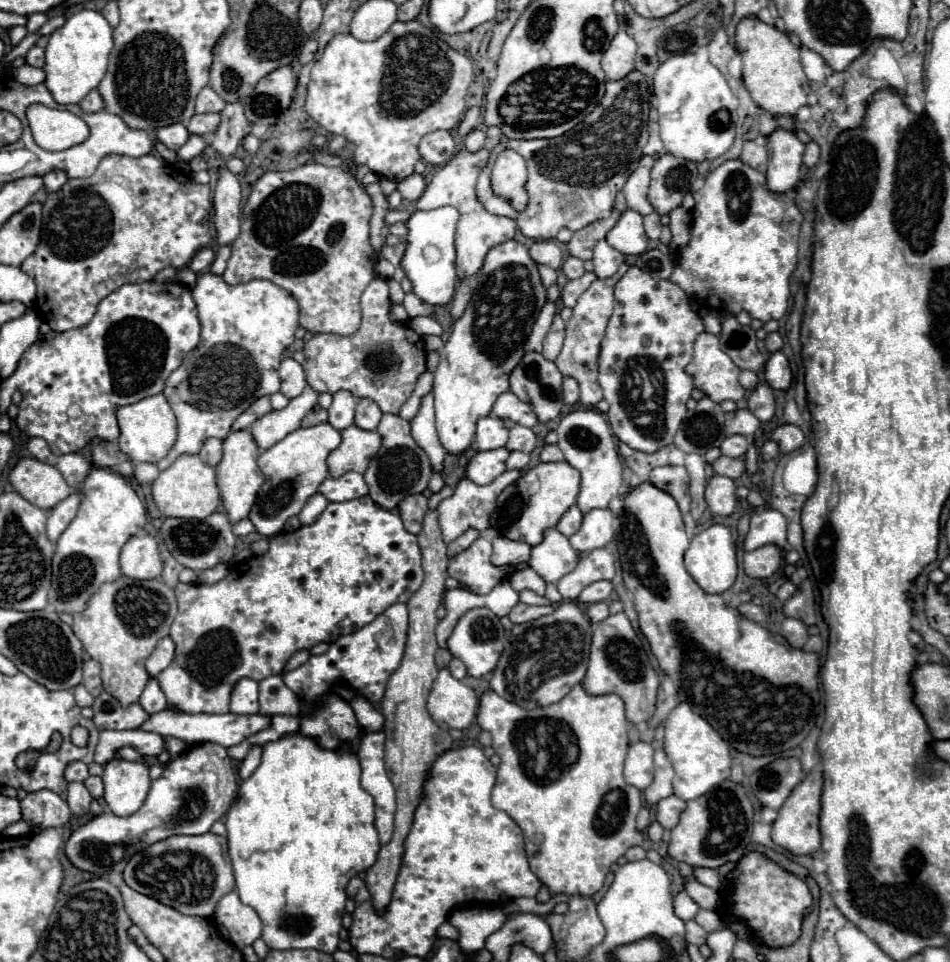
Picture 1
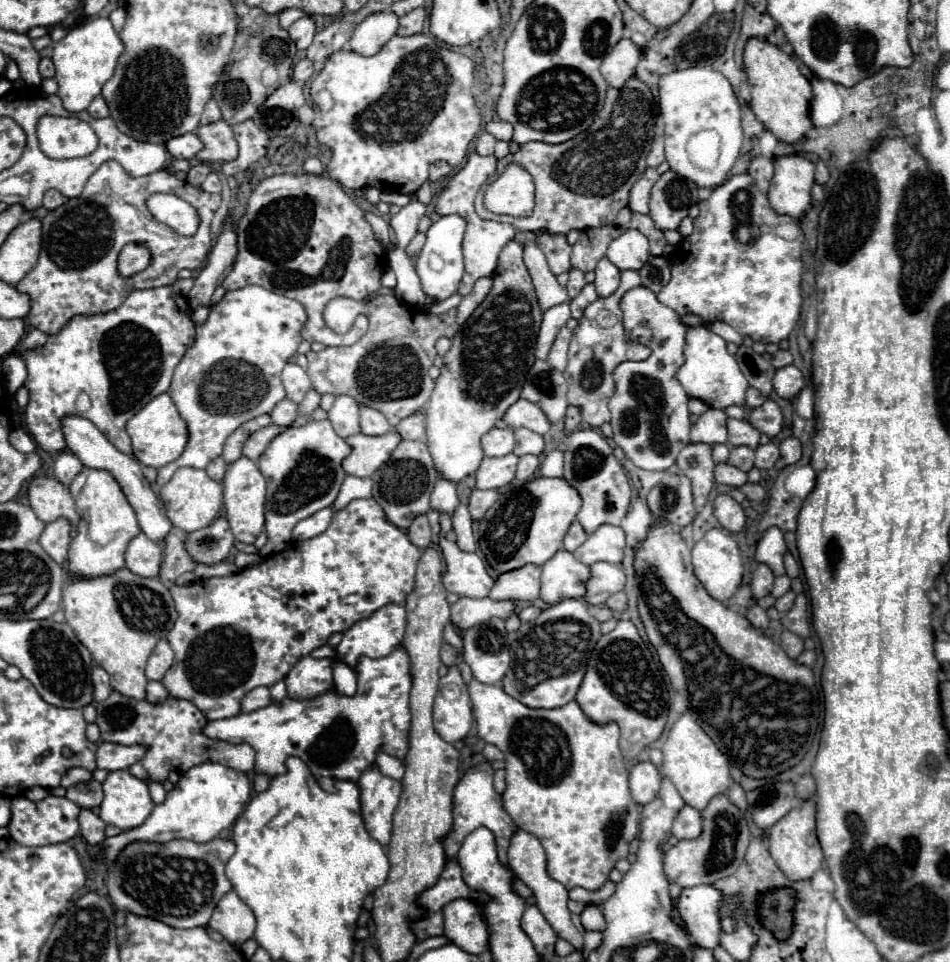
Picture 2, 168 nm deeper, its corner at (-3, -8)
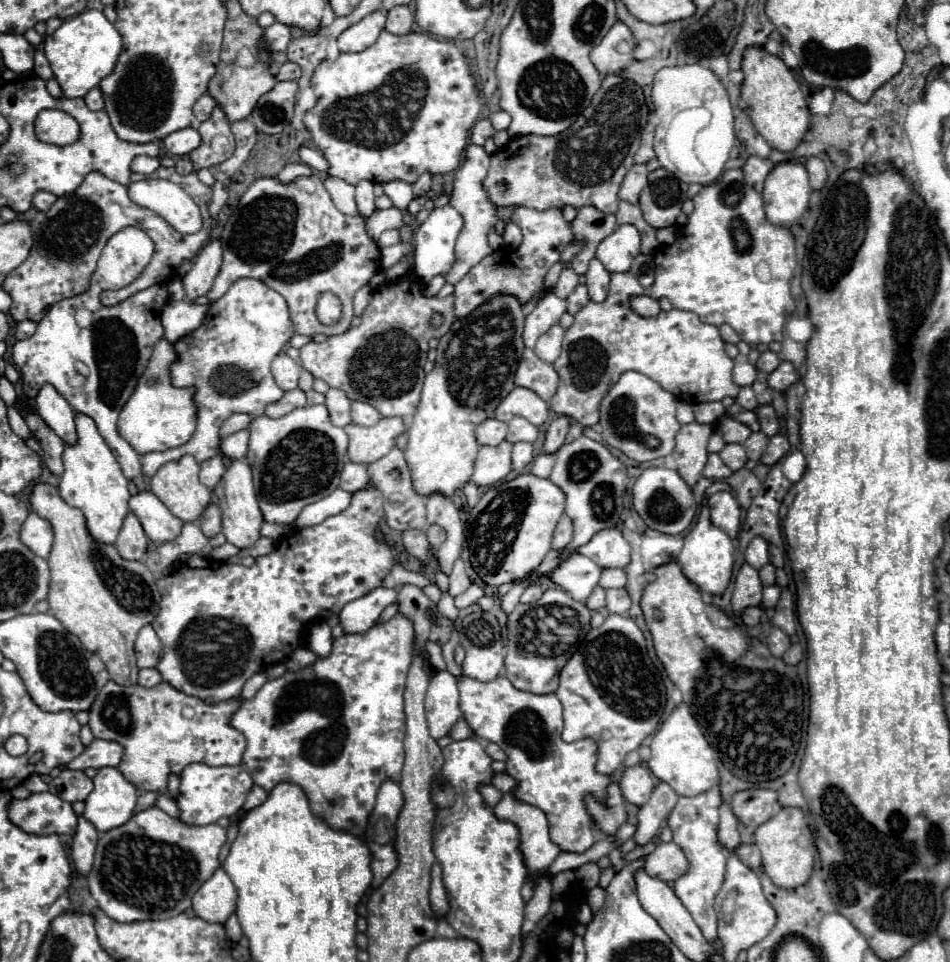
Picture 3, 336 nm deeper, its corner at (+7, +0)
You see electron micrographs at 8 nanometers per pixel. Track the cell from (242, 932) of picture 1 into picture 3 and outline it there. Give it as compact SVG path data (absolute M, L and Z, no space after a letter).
M219 868L193 896L193 910L211 924L225 924L237 908L237 890L231 878Z

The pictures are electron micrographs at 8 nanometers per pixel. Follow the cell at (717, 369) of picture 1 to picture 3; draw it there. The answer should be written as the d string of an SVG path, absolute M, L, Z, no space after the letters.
M617 272L617 274L611 274L611 286L605 302L601 304L587 302L575 314L573 326L565 330L563 352L553 362L553 368L561 378L559 390L549 402L555 414L565 414L577 420L581 426L597 424L601 398L609 392L613 382L617 382L617 378L625 370L647 374L649 378L659 382L665 390L669 390L677 400L691 402L691 404L723 400L725 396L731 396L731 398L737 396L739 386L733 382L733 376L731 376L735 364L723 350L725 342L719 336L719 328L713 324L701 322L697 314L685 312L685 310L671 310L671 312L661 312L655 318L641 318L629 310L629 296L637 296L637 294L643 294L643 286L637 282L637 278L633 278L633 274L629 272Z

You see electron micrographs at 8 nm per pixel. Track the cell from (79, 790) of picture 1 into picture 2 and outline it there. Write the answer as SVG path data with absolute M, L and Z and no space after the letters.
M83 808L79 814L79 824L81 824L81 836L89 844L103 844L107 824L99 816L95 816L91 810Z

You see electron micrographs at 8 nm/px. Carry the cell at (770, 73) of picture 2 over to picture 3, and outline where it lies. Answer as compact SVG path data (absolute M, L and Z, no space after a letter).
M749 46L743 52L741 70L745 74L745 78L743 78L743 100L747 104L747 114L753 122L753 126L755 126L755 130L769 142L771 148L777 148L777 150L783 150L783 152L793 150L803 140L803 134L809 130L807 96L801 92L801 86L795 80L793 72L785 66L785 62L779 56L773 56L773 54L765 52L763 48L757 48L757 46Z

